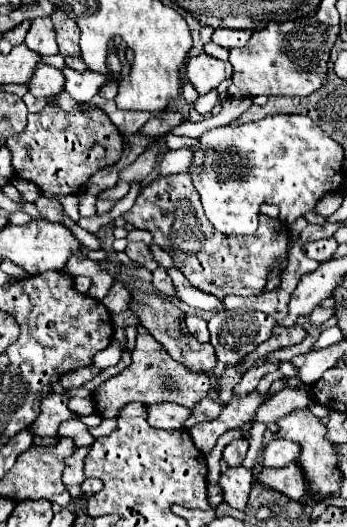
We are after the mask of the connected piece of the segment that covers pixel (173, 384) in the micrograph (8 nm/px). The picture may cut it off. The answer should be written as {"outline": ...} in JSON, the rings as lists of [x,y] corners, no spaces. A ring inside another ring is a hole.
{"outline":[[[138,328],[136,344],[132,350],[132,364],[124,368],[120,374],[108,378],[102,382],[94,392],[92,400],[96,406],[96,412],[102,418],[114,418],[116,412],[128,404],[128,402],[144,402],[144,404],[160,404],[160,402],[174,402],[184,408],[196,406],[210,390],[210,374],[208,372],[188,372],[184,364],[172,360],[160,344],[148,336],[148,330]]]}

